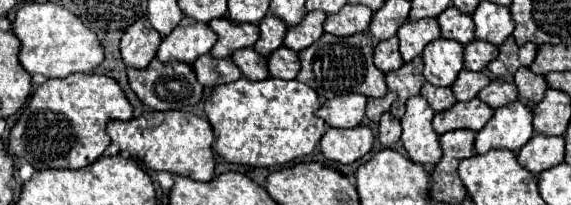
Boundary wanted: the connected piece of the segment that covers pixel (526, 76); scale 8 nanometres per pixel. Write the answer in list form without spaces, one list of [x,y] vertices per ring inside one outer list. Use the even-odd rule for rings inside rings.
[[[528,67],[518,69],[514,75],[514,83],[518,87],[518,93],[522,99],[532,101],[532,103],[540,103],[546,89],[548,89],[548,81],[544,75],[536,75],[532,73]]]

